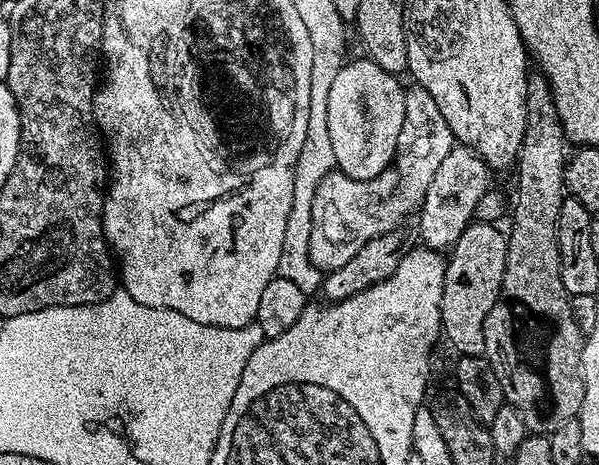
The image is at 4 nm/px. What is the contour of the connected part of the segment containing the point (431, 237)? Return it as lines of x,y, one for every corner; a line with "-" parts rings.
464,144
452,147
445,160
438,165
438,170
430,181
426,197
418,211
420,241
429,250
446,251
456,243
473,220
482,197
491,188
490,177
492,177
491,168
482,161
480,155

